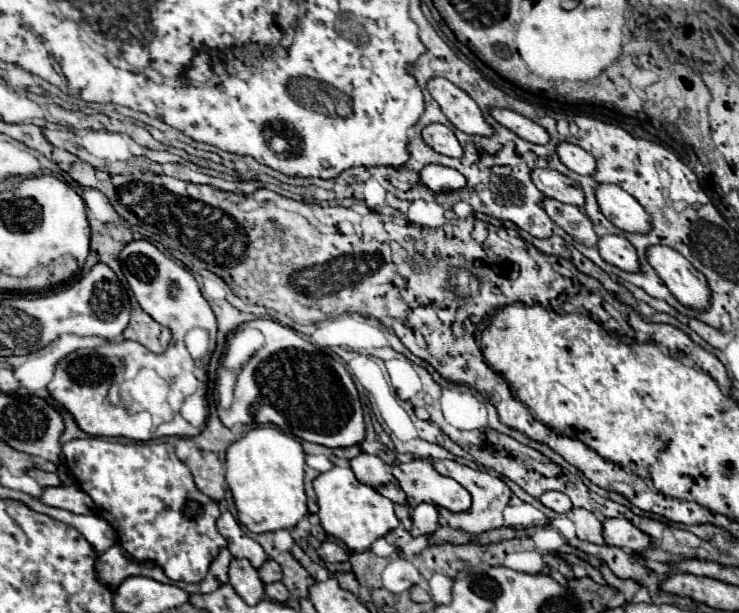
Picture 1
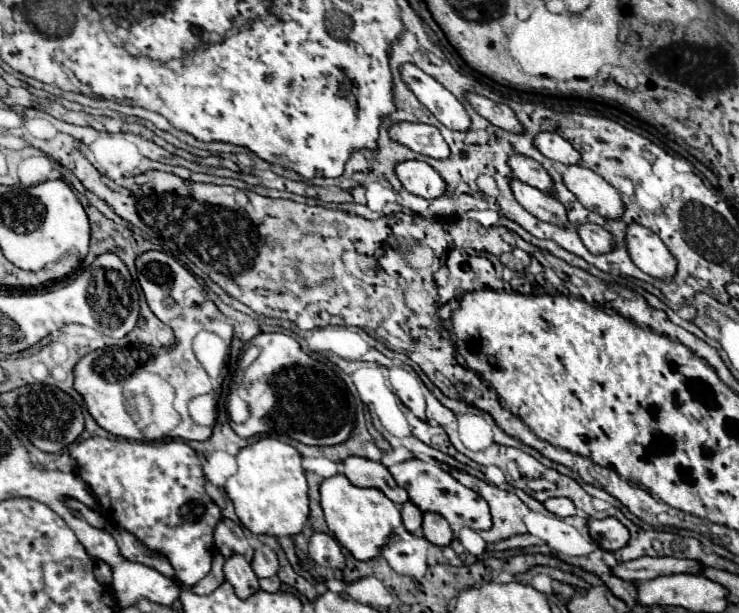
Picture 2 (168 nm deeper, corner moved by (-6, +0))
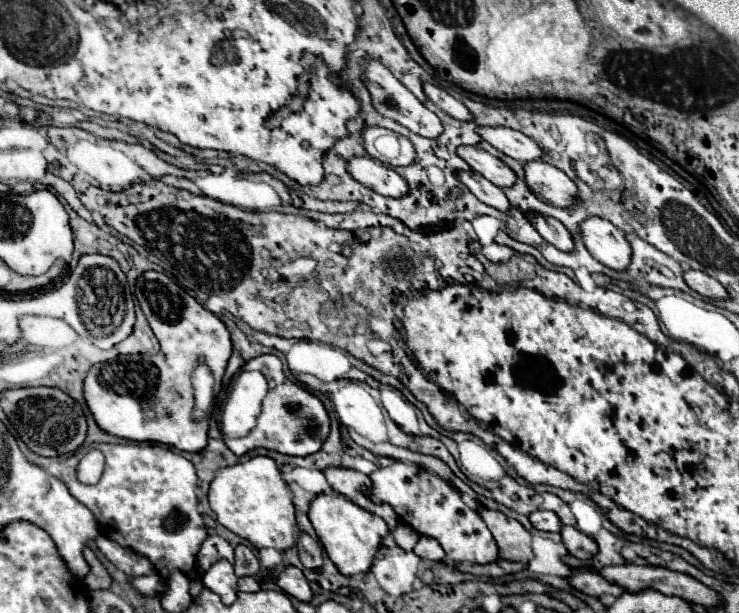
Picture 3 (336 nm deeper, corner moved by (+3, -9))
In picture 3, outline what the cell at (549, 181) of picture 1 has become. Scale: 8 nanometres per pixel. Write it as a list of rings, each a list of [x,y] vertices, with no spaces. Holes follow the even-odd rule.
[[[459,146],[455,150],[455,154],[459,158],[463,158],[471,170],[475,170],[477,174],[481,174],[483,178],[487,178],[489,182],[493,182],[499,188],[511,186],[515,182],[515,174],[511,168],[507,168],[499,158],[491,156],[489,152],[475,148],[475,146]]]

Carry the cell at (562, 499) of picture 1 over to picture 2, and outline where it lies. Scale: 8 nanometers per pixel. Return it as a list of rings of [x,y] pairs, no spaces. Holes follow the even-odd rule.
[[[550,497],[544,501],[544,507],[548,511],[552,511],[558,517],[568,517],[568,515],[576,515],[576,507],[568,497]]]

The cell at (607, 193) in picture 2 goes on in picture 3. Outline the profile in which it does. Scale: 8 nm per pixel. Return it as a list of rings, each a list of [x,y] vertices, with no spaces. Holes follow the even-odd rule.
[[[531,160],[523,164],[523,170],[527,186],[539,200],[561,208],[571,206],[575,202],[577,198],[575,182],[559,168],[543,160]]]

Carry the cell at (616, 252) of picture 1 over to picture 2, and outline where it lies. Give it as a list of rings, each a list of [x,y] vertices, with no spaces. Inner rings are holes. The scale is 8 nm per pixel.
[[[582,225],[578,227],[578,235],[588,251],[594,255],[604,255],[604,251],[612,251],[612,233],[604,231],[604,227]]]

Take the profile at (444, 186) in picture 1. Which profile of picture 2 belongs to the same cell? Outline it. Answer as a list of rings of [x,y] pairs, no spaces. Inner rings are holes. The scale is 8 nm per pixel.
[[[404,161],[396,167],[396,175],[402,181],[404,189],[424,199],[442,197],[448,189],[442,175],[426,161]]]

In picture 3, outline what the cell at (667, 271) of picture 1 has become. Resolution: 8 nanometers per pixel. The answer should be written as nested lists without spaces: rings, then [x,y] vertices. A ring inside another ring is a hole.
[[[589,216],[579,224],[579,232],[587,252],[591,252],[597,262],[613,270],[625,270],[629,266],[631,246],[623,232],[609,220]]]

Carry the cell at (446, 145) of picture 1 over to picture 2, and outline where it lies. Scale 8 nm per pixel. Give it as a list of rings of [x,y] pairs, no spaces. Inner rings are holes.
[[[400,123],[390,127],[390,137],[416,153],[446,159],[450,155],[450,147],[444,141],[442,133],[434,125],[420,125],[420,123]]]

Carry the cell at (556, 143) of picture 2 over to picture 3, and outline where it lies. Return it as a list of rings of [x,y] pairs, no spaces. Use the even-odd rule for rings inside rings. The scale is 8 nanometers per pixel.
[[[473,122],[475,134],[479,134],[485,142],[501,150],[503,154],[519,160],[519,162],[529,162],[529,160],[539,160],[541,158],[541,148],[527,138],[525,134],[505,128],[505,126],[483,126]]]

